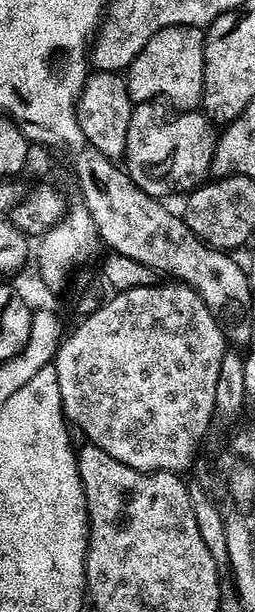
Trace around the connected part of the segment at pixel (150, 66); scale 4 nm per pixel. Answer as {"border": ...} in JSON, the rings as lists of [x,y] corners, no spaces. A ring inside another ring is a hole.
{"border":[[[173,26],[153,34],[145,42],[145,50],[126,69],[127,94],[135,102],[151,102],[154,96],[183,96],[191,88],[191,79],[196,79],[197,66],[203,63],[203,42],[205,36],[198,28]]]}

